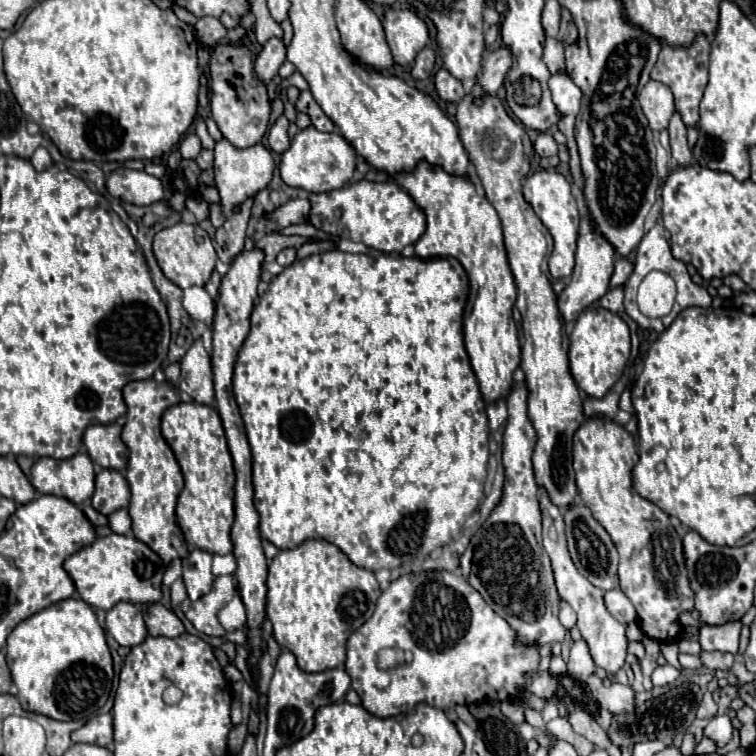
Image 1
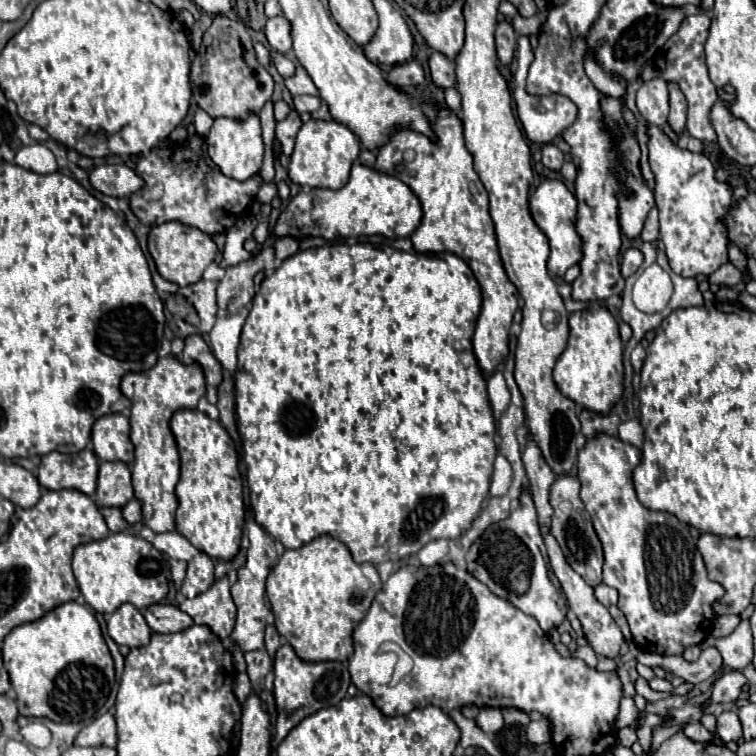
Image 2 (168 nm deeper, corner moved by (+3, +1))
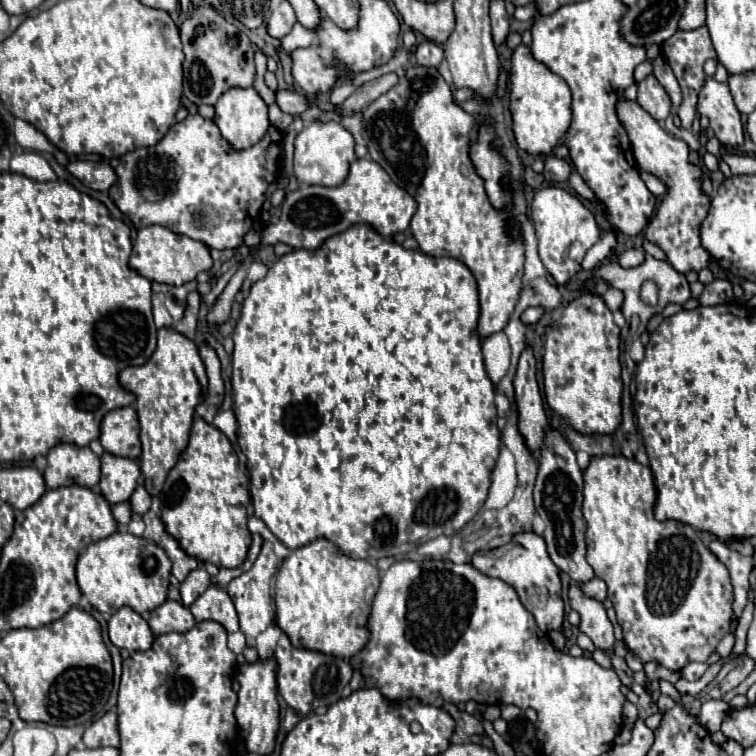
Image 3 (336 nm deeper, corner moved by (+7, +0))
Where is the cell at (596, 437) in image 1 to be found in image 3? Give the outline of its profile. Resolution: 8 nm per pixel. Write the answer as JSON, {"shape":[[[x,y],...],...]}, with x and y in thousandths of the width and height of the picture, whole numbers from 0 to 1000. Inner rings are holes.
{"shape":[[[803,602],[803,604],[784,604],[774,628],[774,647],[771,647],[771,681],[776,689],[776,705],[774,705],[774,718],[776,718],[776,745],[784,750],[787,761],[792,766],[798,766],[803,771],[803,790],[808,792],[813,811],[816,811],[816,824],[824,832],[824,848],[829,853],[829,858],[837,864],[840,872],[845,872],[848,877],[856,874],[866,874],[880,885],[888,888],[901,888],[909,877],[922,874],[922,877],[935,877],[938,869],[948,861],[951,848],[964,837],[967,829],[967,816],[970,816],[970,776],[967,776],[967,766],[962,758],[962,750],[930,721],[930,716],[925,713],[922,702],[914,694],[898,692],[898,689],[869,689],[864,681],[864,671],[866,671],[866,660],[869,660],[869,647],[866,647],[866,636],[864,636],[864,626],[858,618],[837,610],[837,607],[827,607],[824,602]]]}

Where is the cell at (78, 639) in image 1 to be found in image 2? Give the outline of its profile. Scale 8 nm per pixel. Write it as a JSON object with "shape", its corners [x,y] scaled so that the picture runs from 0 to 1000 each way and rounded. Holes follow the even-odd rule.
{"shape":[[[86,796],[46,823],[17,831],[4,847],[4,876],[15,897],[16,913],[22,915],[22,937],[28,947],[65,950],[70,955],[112,955],[120,952],[139,931],[149,905],[152,886],[144,857],[136,847],[131,823],[123,807],[112,799]]]}

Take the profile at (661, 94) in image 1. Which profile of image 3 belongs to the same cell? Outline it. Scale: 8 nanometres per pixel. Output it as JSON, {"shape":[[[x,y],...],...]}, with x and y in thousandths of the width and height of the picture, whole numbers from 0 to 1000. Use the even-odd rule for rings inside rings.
{"shape":[[[856,99],[845,112],[845,126],[843,126],[843,136],[869,160],[882,157],[885,147],[888,147],[888,131],[882,126],[882,120],[877,118],[877,112],[872,112],[872,107],[864,99]]]}

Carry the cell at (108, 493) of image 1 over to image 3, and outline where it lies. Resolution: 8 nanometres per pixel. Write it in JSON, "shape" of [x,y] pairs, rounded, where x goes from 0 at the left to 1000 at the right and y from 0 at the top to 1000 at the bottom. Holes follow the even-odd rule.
{"shape":[[[147,599],[134,602],[134,652],[136,657],[152,668],[160,663],[171,663],[187,631],[184,615],[171,604],[157,604]]]}

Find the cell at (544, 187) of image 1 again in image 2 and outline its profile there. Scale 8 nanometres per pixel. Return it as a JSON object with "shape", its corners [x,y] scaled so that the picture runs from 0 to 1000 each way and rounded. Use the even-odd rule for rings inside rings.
{"shape":[[[720,235],[716,243],[708,249],[708,254],[700,259],[700,278],[708,291],[708,296],[724,310],[729,336],[724,344],[724,357],[734,365],[745,365],[750,354],[766,347],[769,328],[766,328],[766,312],[761,307],[761,280],[763,280],[763,265],[753,254],[753,249],[742,237]]]}

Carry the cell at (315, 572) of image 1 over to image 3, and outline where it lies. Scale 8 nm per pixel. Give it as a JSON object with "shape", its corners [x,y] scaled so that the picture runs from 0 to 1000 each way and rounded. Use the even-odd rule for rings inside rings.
{"shape":[[[417,713],[385,729],[364,766],[366,824],[390,856],[464,872],[485,853],[485,816],[501,776],[501,753],[496,747],[459,737],[433,713]]]}

